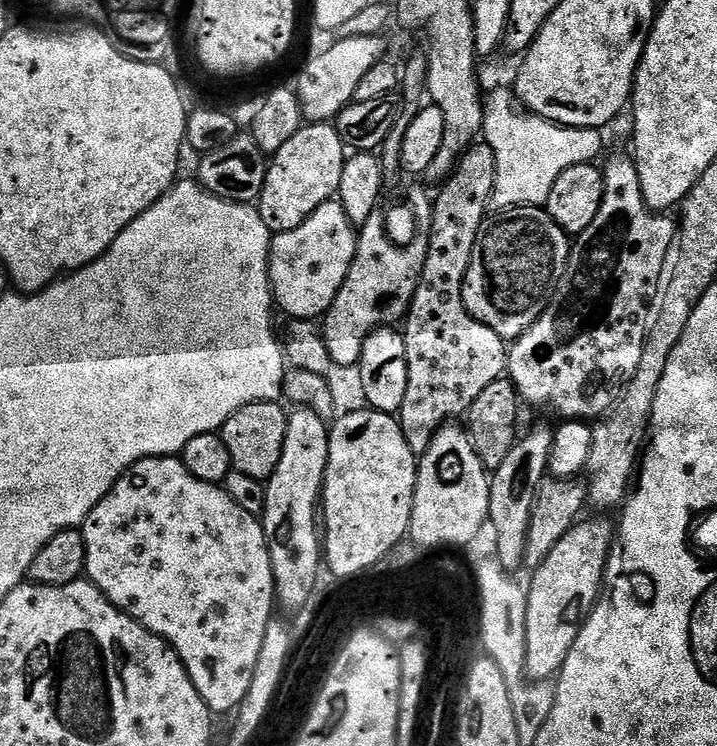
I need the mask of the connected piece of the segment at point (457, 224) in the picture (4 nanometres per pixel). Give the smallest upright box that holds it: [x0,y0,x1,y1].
[396,142,507,456]

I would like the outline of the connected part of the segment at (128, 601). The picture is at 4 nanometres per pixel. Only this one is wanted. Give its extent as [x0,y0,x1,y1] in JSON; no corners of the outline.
[82,456,277,713]

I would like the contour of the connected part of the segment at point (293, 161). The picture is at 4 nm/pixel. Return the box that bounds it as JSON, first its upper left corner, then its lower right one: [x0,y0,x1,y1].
[258,122,346,232]

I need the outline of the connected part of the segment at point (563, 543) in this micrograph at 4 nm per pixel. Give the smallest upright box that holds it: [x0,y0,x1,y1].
[526,520,614,681]

